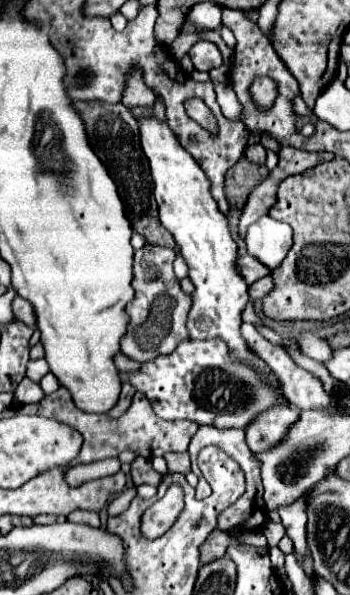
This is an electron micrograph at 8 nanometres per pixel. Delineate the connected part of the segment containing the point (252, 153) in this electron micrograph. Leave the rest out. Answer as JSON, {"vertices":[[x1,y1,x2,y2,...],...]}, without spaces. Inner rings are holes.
{"vertices":[[260,142,246,146,244,154,246,154,246,158,248,158,250,162,254,162,254,164,264,164,264,162,266,162,266,148,264,148]]}

